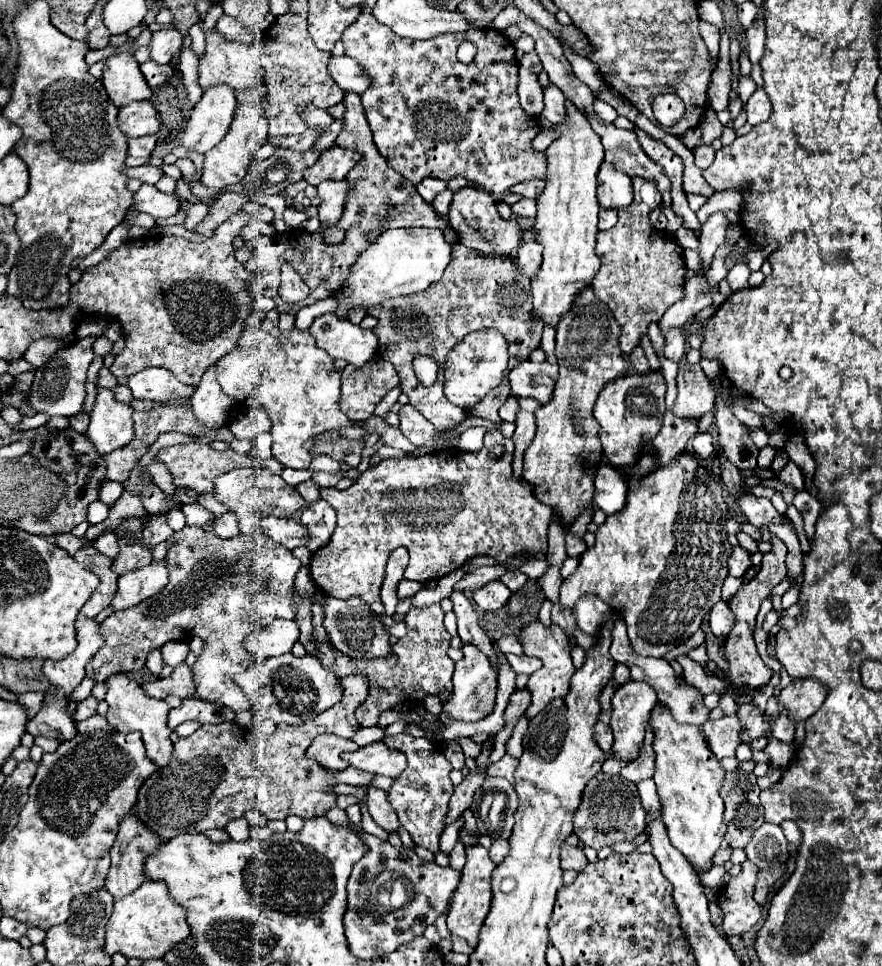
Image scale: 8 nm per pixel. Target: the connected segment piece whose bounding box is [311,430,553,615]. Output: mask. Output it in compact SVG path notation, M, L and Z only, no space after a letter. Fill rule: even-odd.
M495 430L495 431L488 431L488 432L486 432L486 434L485 434L485 437L484 437L484 448L485 448L485 449L483 449L483 451L477 451L477 453L467 453L467 451L457 451L457 449L445 449L445 451L437 451L437 453L425 453L425 455L419 455L419 457L403 457L403 459L387 459L387 461L381 461L381 463L379 463L379 465L377 465L377 467L375 467L375 469L369 469L369 471L367 471L367 473L363 473L363 475L361 475L361 477L359 477L359 479L357 479L357 483L353 483L353 485L351 485L351 487L349 487L349 489L345 489L345 491L338 491L338 490L337 490L337 489L336 489L336 488L328 488L328 487L325 487L325 488L322 488L322 489L321 489L321 497L323 497L323 499L325 499L325 501L327 501L327 503L329 503L329 505L331 505L331 507L333 507L333 509L335 509L335 511L337 511L337 529L335 529L335 533L333 533L333 537L331 537L331 541L329 541L329 543L327 543L327 545L325 545L325 547L321 547L321 549L319 549L319 551L317 551L317 553L315 553L315 555L313 555L313 567L311 567L311 575L313 575L313 581L315 581L315 585L317 585L317 587L319 587L319 589L321 589L321 591L323 591L323 593L327 593L327 595L329 595L329 597L337 597L337 599L347 599L347 597L351 597L351 595L355 595L355 597L361 597L361 599L363 599L363 601L365 601L365 603L369 603L369 605L371 605L371 607L373 607L373 611L375 611L375 613L379 613L379 615L383 615L383 605L381 605L381 599L379 599L379 591L381 591L381 585L383 585L383 581L385 581L385 565L387 565L387 559L389 559L389 553L391 553L391 551L393 551L393 549L397 549L397 547L407 547L407 551L409 551L409 565L407 565L407 569L405 569L405 579L409 579L409 581L417 581L417 583L427 583L427 581L439 581L439 579L441 579L441 577L445 577L445 575L447 575L447 573L451 573L451 571L455 571L455 569L459 569L459 567L463 567L463 565L465 565L465 563L467 563L467 561L469 561L469 559L473 559L473 557L477 557L477 555L487 555L487 553L493 553L493 555L489 555L489 557L493 557L493 559L495 559L495 561L511 561L511 559L513 559L513 557L515 557L515 555L521 555L521 553L523 553L523 555L527 555L527 557L533 557L533 559L545 559L545 555L547 555L547 527L549 527L549 521L551 521L551 517L553 517L553 513L551 513L551 511L549 511L549 507L547 507L547 505L543 505L543 503L539 503L539 501L537 501L537 499L535 499L535 495L531 495L531 485L529 485L529 483L527 483L527 481L525 481L525 479L519 479L519 477L515 477L515 475L513 475L513 441L511 441L511 439L507 439L507 437L504 437L504 436L503 436L503 435L502 435L502 434L501 434L501 432L500 432L500 431L499 431L499 430ZM496 444L503 444L503 445L505 445L505 455L503 455L503 459L501 459L501 461L499 461L499 463L493 463L493 461L491 461L491 459L489 459L489 455L487 455L487 451L485 451L485 449L486 449L486 450L489 450L489 449L490 449L490 448L492 448L492 447L493 447L493 446L495 446L495 445L496 445Z

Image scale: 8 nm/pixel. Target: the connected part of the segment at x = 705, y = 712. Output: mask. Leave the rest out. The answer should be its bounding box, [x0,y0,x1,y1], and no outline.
[611,619,711,725]

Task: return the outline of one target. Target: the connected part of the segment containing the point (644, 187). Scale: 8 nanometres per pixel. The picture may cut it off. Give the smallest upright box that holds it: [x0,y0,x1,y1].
[591,177,687,355]

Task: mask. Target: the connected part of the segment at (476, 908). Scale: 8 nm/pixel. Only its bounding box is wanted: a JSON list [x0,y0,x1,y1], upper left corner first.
[447,845,497,947]

